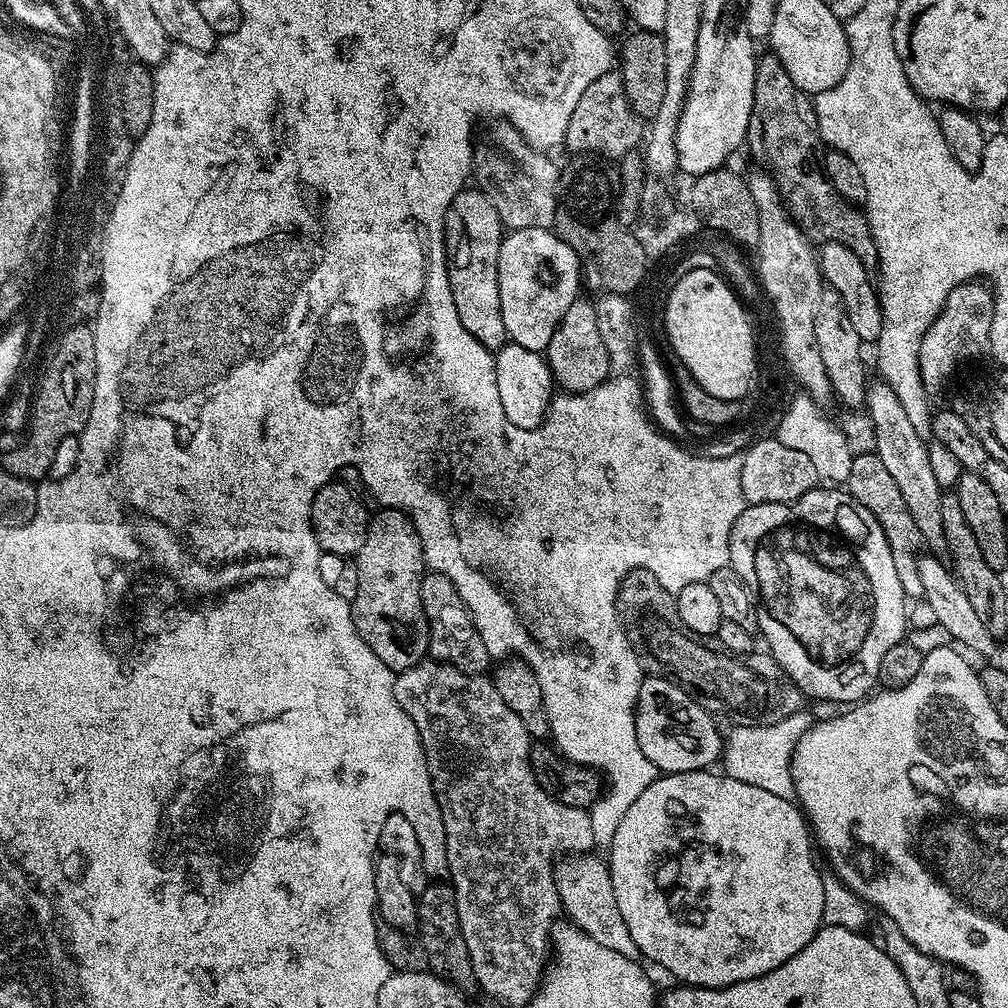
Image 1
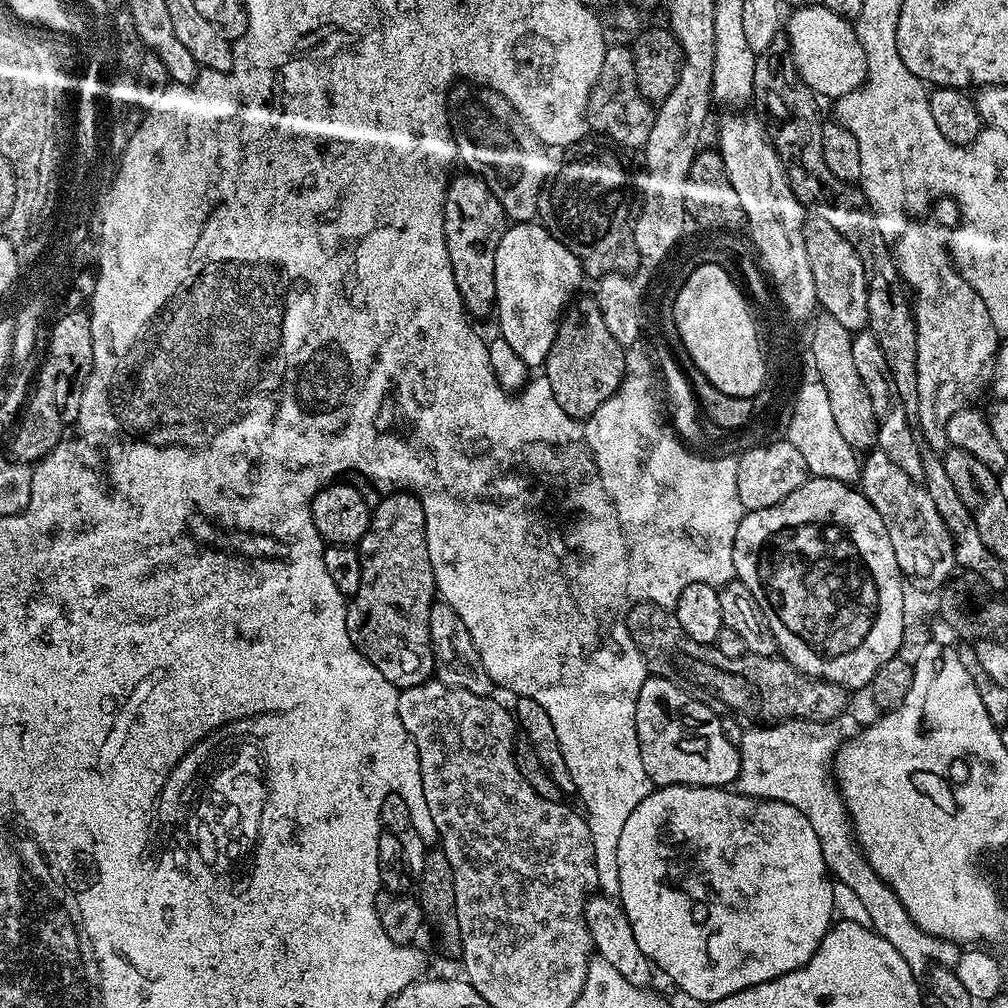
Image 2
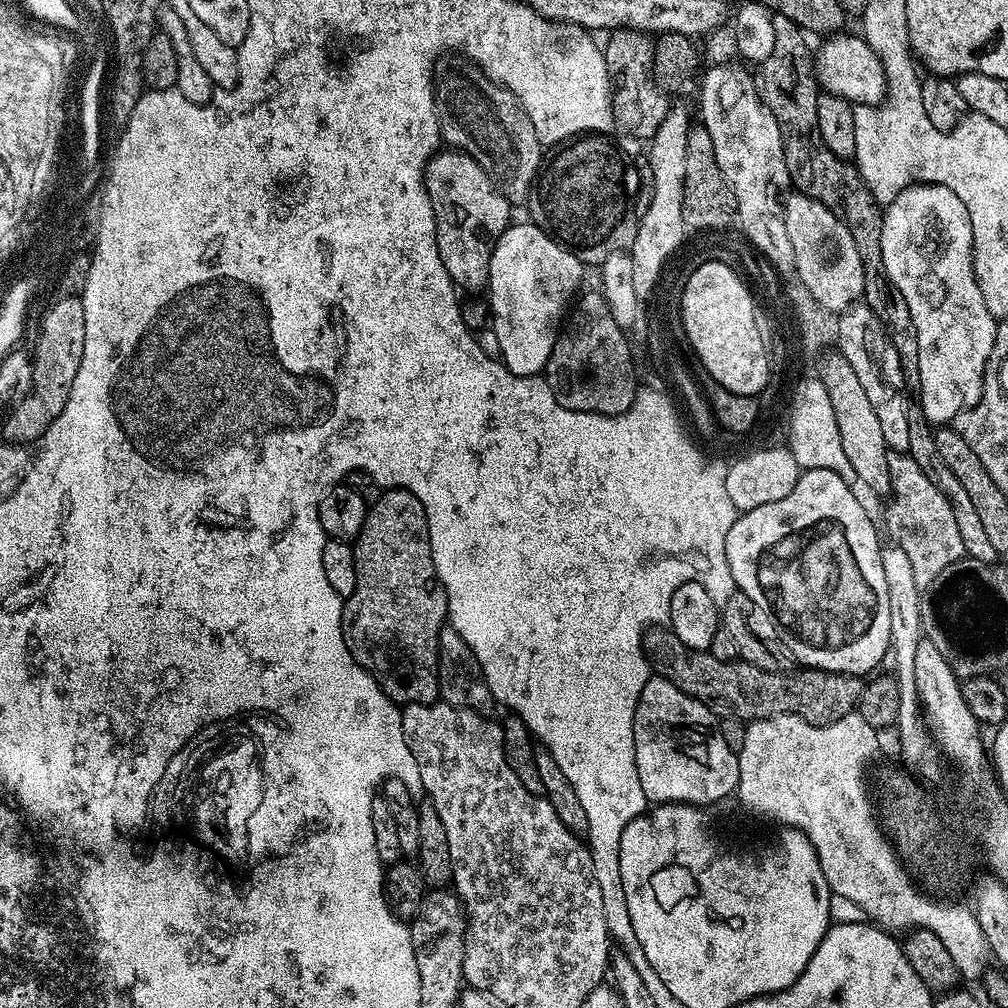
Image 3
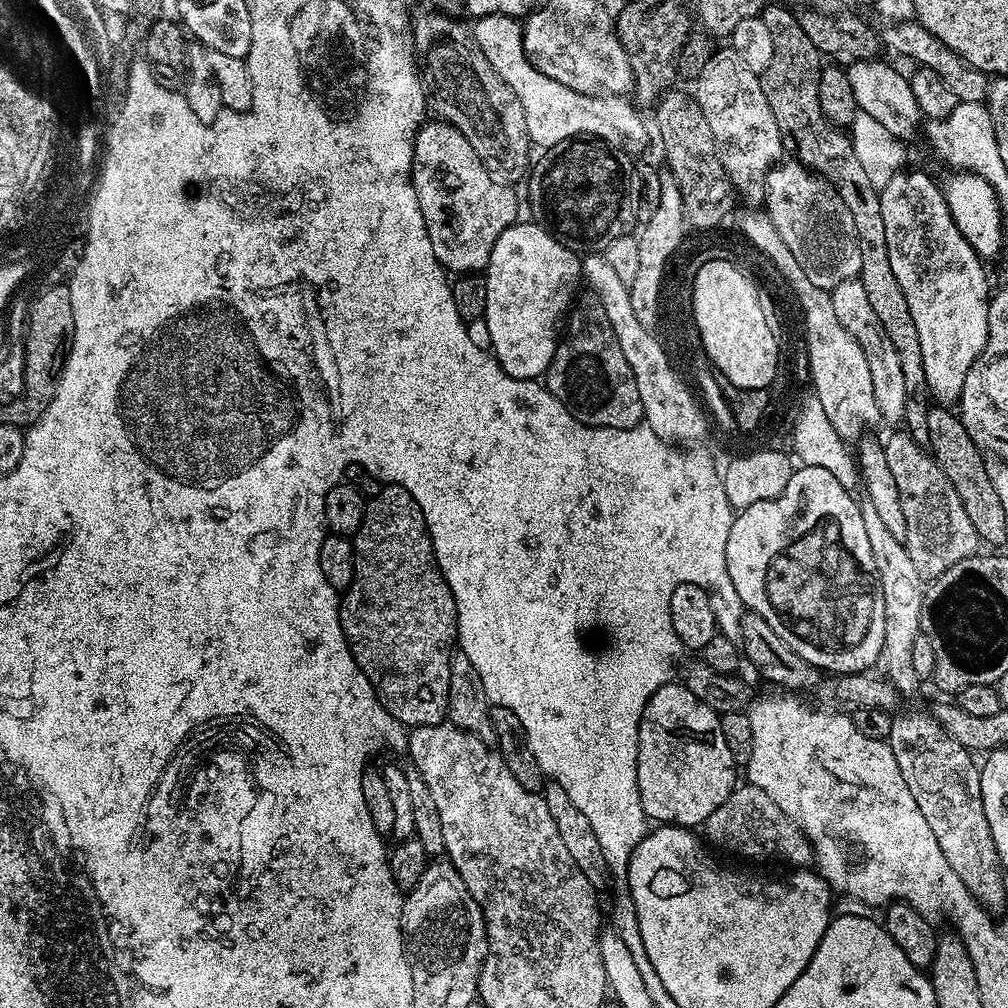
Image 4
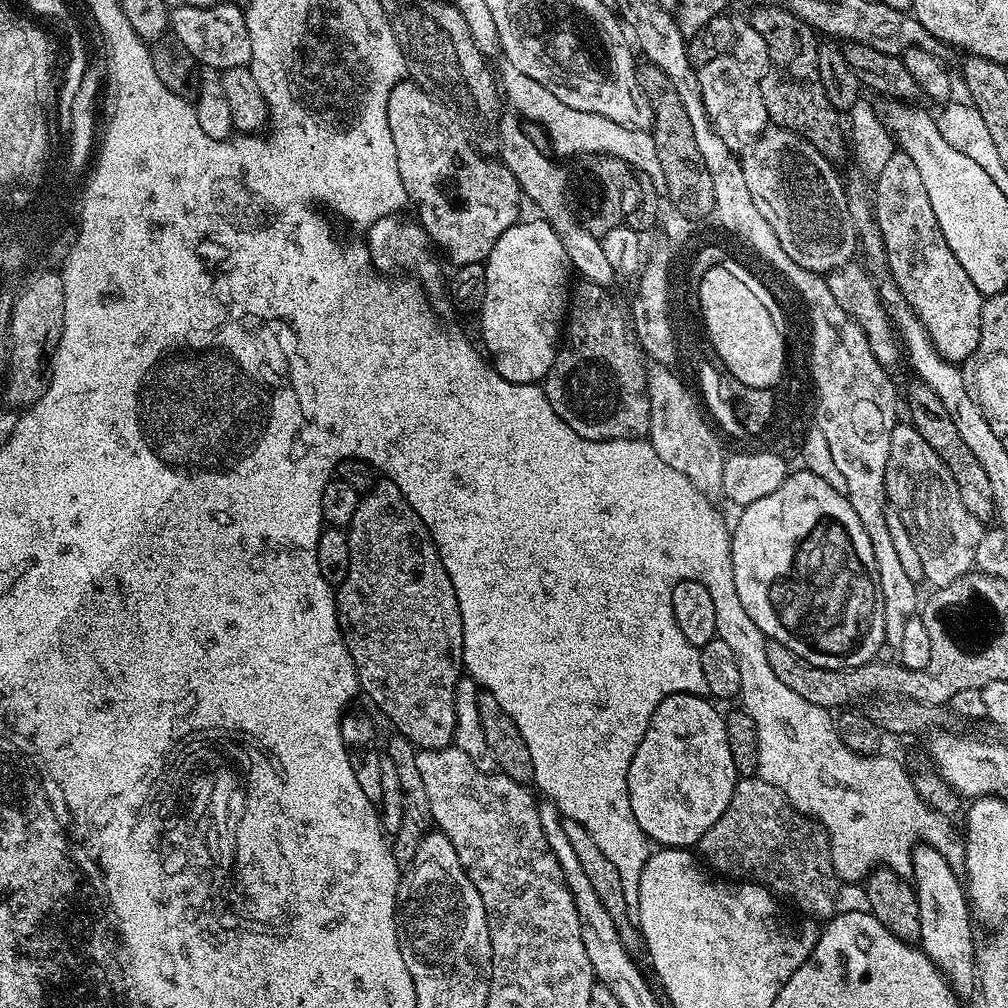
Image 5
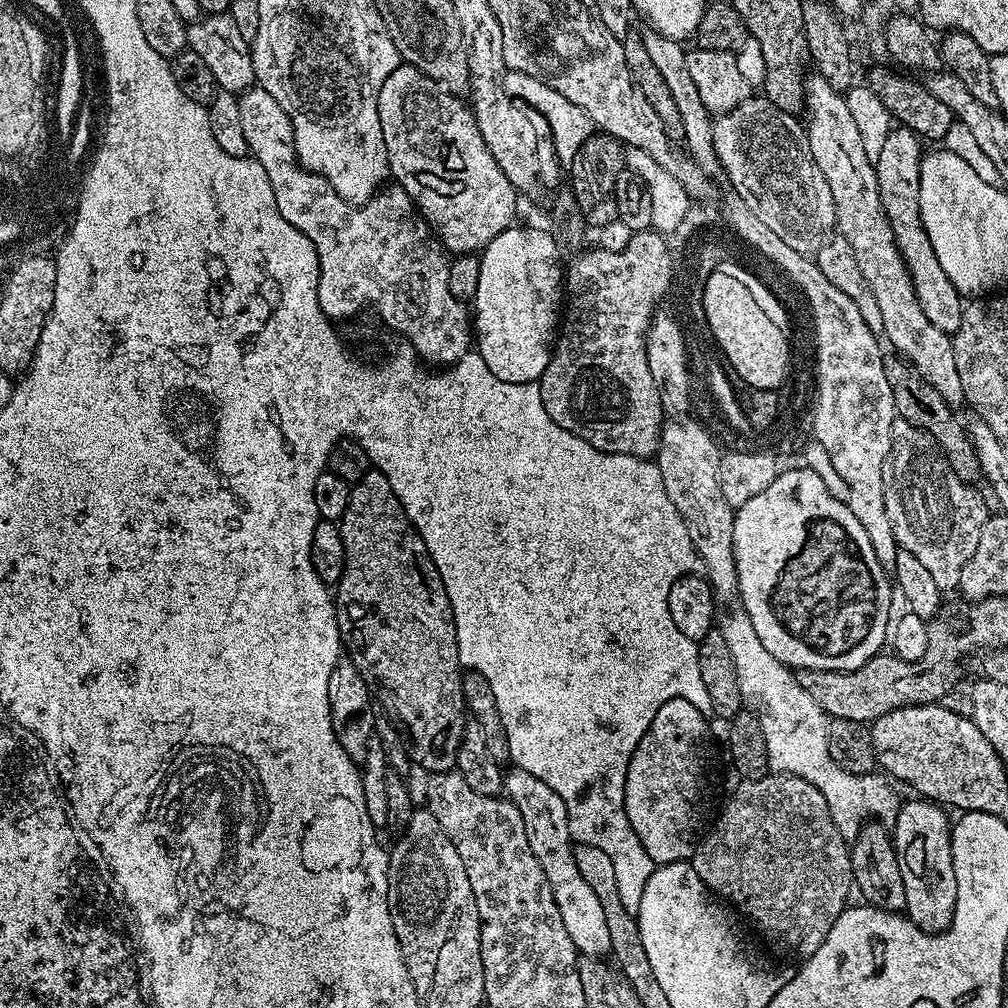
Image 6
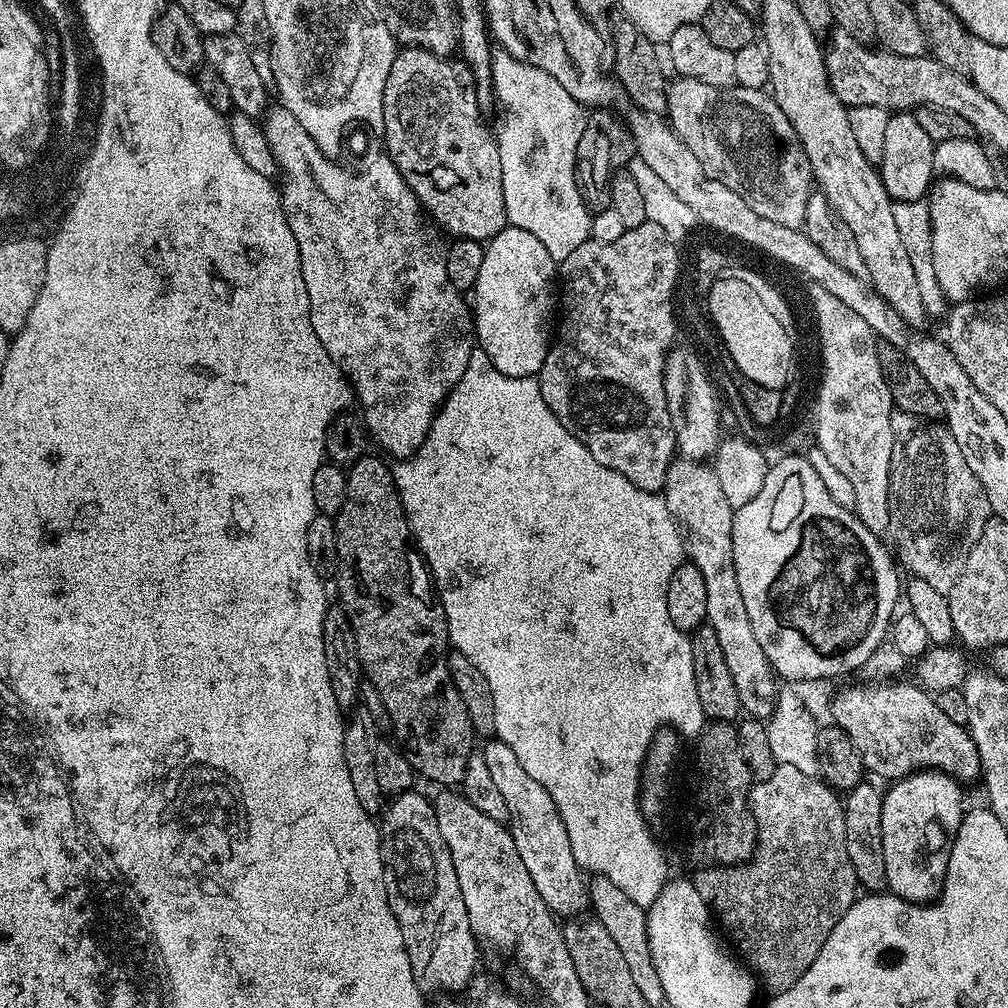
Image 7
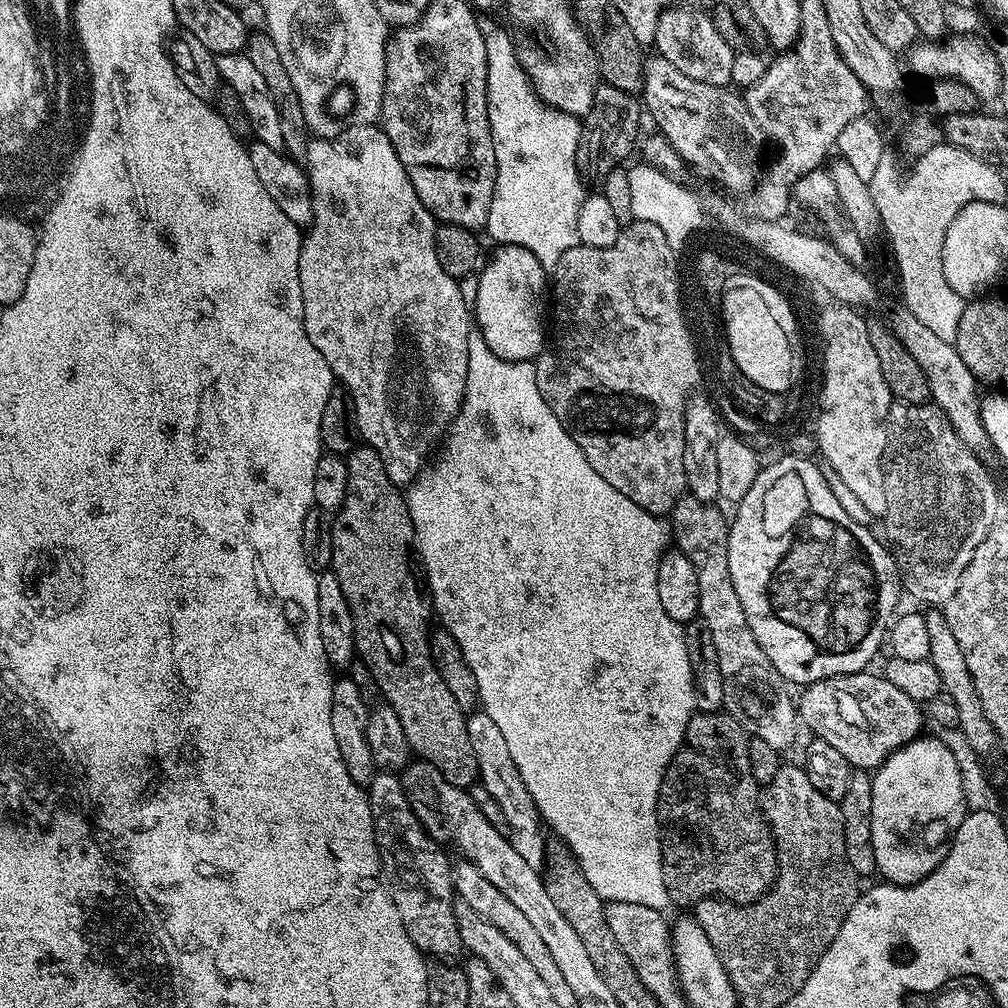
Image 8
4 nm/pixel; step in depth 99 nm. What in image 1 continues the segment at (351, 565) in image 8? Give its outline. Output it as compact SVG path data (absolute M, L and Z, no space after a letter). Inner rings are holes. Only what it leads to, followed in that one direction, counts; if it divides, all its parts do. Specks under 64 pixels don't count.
M381 507L380 513L373 515L368 522L366 538L356 551L354 563L358 570L358 594L350 601L352 621L366 646L386 662L393 673L399 674L410 666L419 664L429 655L428 623L422 610L422 578L426 571L422 542L412 525L412 519L397 508Z

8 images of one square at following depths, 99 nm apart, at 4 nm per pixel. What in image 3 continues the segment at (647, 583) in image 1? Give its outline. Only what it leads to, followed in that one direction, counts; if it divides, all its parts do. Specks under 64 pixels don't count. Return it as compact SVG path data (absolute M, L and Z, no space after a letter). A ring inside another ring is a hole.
M653 626L644 633L644 655L648 657L651 671L668 680L678 690L690 694L698 702L706 705L718 718L731 718L741 722L769 720L771 716L800 716L811 724L838 722L846 714L857 711L865 681L858 676L848 676L845 672L823 672L820 668L805 667L791 672L771 672L748 664L745 660L719 660L711 652L699 652L682 642L671 630L664 626Z

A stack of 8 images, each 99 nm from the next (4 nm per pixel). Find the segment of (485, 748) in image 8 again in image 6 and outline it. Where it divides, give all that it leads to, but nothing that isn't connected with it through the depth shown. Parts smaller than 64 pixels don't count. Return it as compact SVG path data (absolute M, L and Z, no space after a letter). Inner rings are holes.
M515 766L509 769L504 772L504 792L507 799L518 806L518 814L522 814L526 838L534 850L534 858L538 858L538 866L542 866L542 874L546 874L546 882L550 882L554 902L562 914L562 926L566 926L570 942L574 942L577 953L585 957L607 957L612 947L606 913L598 903L594 889L582 879L578 862L574 862L574 841L568 825L566 802L562 802L562 798L550 790L546 782L542 782L542 778L534 778L534 774L526 774L526 770Z

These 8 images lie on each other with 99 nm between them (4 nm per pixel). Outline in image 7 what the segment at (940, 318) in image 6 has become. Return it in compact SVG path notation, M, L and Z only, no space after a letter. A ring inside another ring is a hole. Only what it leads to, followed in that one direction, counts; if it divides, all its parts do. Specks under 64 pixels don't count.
M905 110L891 113L883 135L882 162L878 165L883 188L894 202L921 201L931 189L934 180L935 144L919 125L915 113Z

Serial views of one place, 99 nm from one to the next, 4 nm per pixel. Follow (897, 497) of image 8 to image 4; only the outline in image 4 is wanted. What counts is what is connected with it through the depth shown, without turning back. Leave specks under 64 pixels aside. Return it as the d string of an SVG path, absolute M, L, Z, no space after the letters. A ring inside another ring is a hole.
M896 430L889 440L883 441L886 463L898 482L898 494L902 498L902 510L906 517L904 549L910 554L915 569L924 582L937 580L950 566L981 551L980 535L974 530L974 522L966 515L966 506L958 498L958 490L946 478L944 471L921 444L914 442L907 431Z

